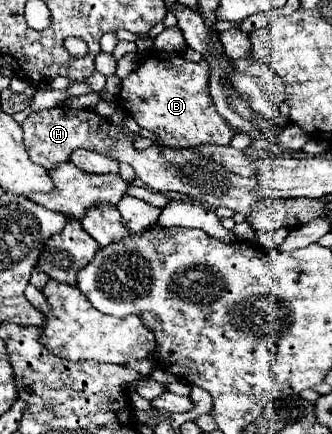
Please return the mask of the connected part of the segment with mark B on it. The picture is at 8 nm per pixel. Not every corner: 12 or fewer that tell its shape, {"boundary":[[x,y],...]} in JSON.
{"boundary":[[157,53],[117,99],[159,145],[229,145],[207,61]]}

